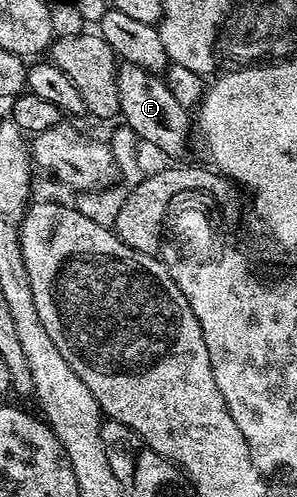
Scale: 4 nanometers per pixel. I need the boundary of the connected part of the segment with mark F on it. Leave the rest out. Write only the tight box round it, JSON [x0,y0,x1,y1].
[117,61,191,157]

